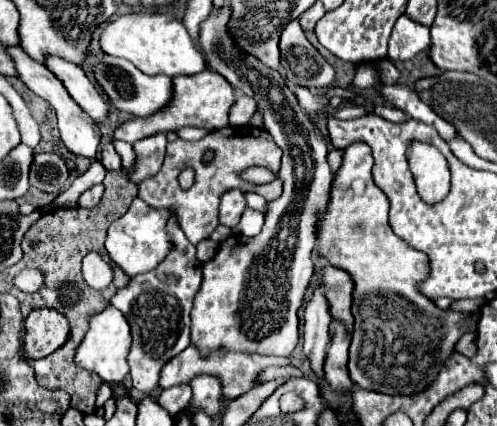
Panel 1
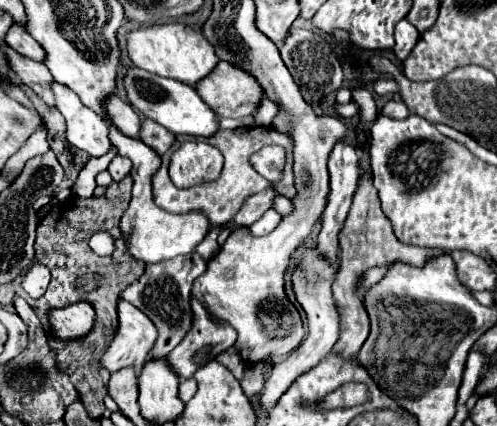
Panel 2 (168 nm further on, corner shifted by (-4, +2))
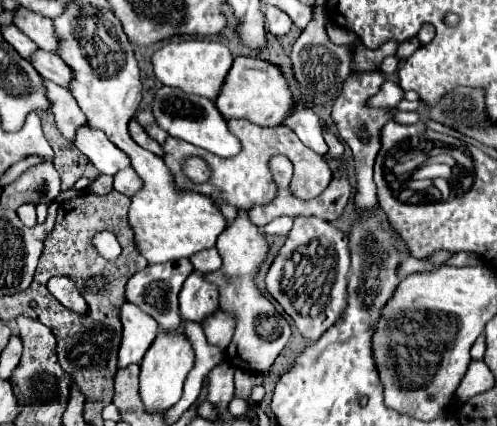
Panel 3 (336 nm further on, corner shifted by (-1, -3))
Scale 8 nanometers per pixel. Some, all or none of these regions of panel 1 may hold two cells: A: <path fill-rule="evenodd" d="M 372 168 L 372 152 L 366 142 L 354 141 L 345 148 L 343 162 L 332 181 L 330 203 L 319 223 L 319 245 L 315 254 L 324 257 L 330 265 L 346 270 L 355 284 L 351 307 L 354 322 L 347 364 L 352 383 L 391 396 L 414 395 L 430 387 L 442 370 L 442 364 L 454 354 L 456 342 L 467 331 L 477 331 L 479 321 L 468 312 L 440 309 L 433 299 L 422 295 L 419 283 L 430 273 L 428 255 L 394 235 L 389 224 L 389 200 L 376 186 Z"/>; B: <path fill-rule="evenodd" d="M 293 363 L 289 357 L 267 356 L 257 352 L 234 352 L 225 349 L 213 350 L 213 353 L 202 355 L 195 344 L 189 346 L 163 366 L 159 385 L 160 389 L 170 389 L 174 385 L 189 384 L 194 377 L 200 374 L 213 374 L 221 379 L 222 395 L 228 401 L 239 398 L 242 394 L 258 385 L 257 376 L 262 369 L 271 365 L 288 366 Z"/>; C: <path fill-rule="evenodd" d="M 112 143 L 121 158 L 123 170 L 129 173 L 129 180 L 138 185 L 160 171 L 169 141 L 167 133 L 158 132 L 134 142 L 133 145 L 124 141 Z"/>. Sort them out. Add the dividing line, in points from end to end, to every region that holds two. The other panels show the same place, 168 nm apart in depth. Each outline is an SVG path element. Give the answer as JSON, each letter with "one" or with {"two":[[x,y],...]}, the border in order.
{"A":"one","B":"one","C":{"two":[[133,145],[136,160],[130,173]]}}

